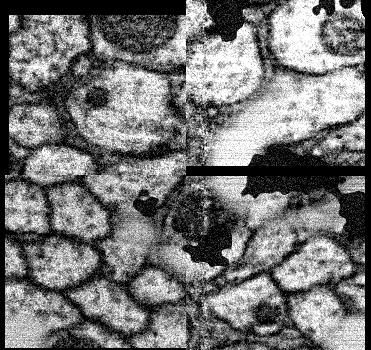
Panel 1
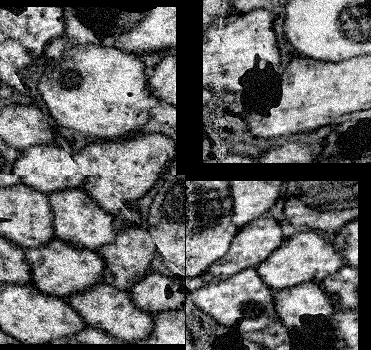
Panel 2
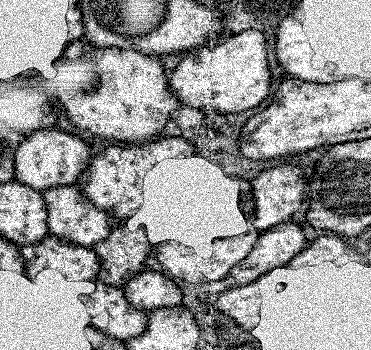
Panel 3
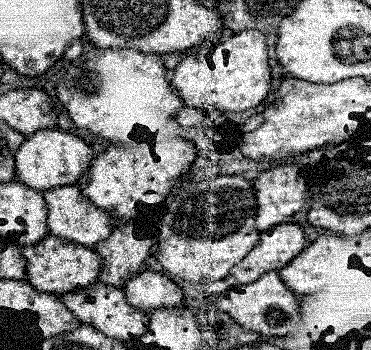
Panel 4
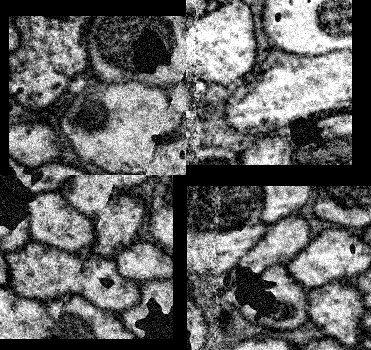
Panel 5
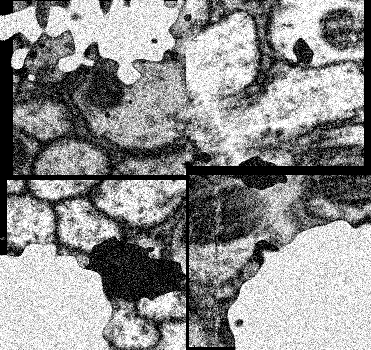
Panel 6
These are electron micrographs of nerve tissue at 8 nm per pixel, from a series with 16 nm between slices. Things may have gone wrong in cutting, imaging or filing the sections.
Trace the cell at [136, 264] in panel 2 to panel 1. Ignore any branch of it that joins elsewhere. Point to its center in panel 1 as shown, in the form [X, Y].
[125, 254]

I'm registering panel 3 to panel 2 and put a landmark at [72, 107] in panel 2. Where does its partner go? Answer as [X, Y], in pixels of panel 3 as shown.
[90, 110]

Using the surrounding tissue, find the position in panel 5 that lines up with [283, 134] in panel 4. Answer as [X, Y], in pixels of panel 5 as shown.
[268, 106]

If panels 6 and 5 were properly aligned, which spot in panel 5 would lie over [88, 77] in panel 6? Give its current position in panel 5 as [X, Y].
[76, 102]

